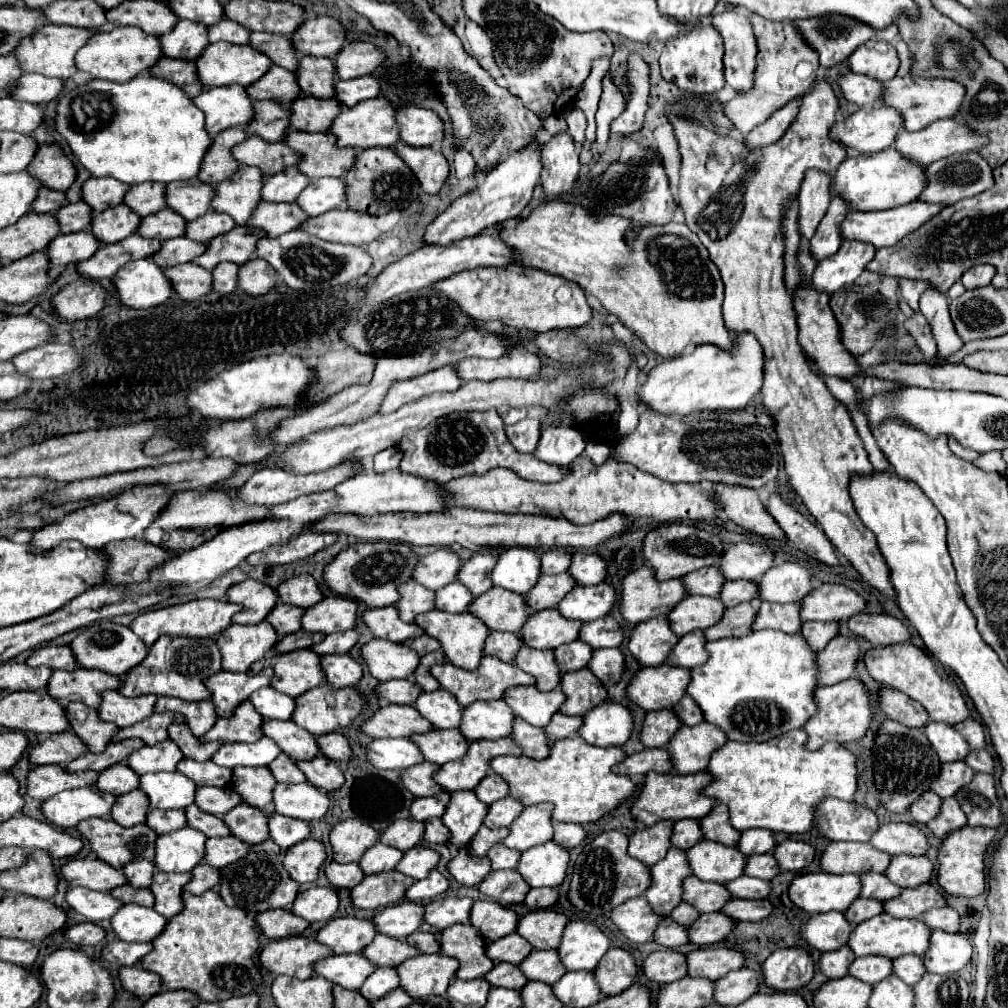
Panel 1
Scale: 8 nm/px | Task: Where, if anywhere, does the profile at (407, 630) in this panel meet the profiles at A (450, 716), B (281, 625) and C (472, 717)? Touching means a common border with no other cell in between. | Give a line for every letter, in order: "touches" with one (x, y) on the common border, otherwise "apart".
A: apart
B: apart
C: apart

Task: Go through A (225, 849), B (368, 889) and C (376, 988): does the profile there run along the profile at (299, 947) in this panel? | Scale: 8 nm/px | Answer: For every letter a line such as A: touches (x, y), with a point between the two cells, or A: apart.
A: apart
B: apart
C: apart

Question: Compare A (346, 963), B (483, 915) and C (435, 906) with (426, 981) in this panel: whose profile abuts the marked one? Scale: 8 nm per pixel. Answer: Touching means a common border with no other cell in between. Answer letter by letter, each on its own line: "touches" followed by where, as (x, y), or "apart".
A: apart
B: apart
C: apart

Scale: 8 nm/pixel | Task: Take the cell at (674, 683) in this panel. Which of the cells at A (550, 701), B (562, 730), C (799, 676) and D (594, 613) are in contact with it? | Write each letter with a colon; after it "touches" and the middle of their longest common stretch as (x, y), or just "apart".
A: apart
B: apart
C: touches (689, 681)
D: apart

